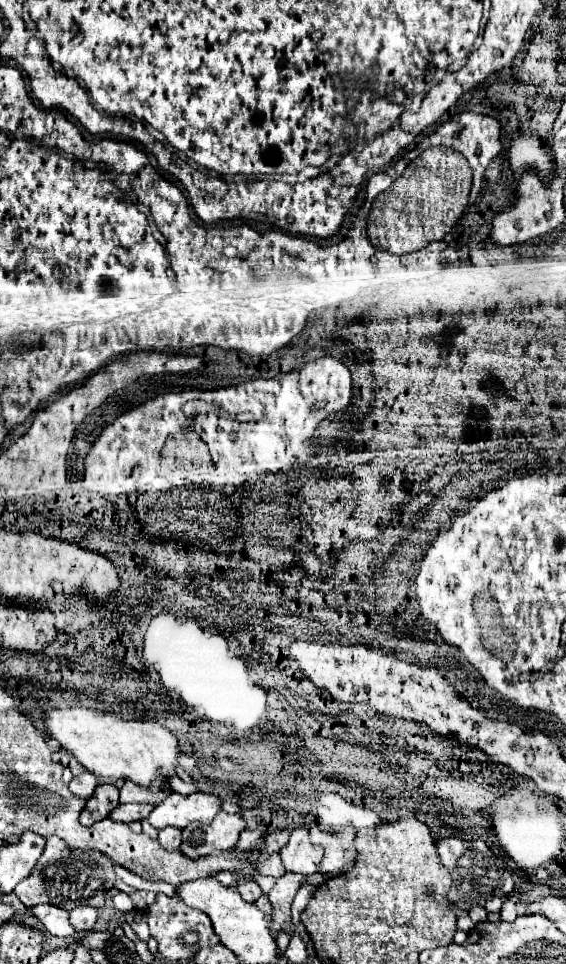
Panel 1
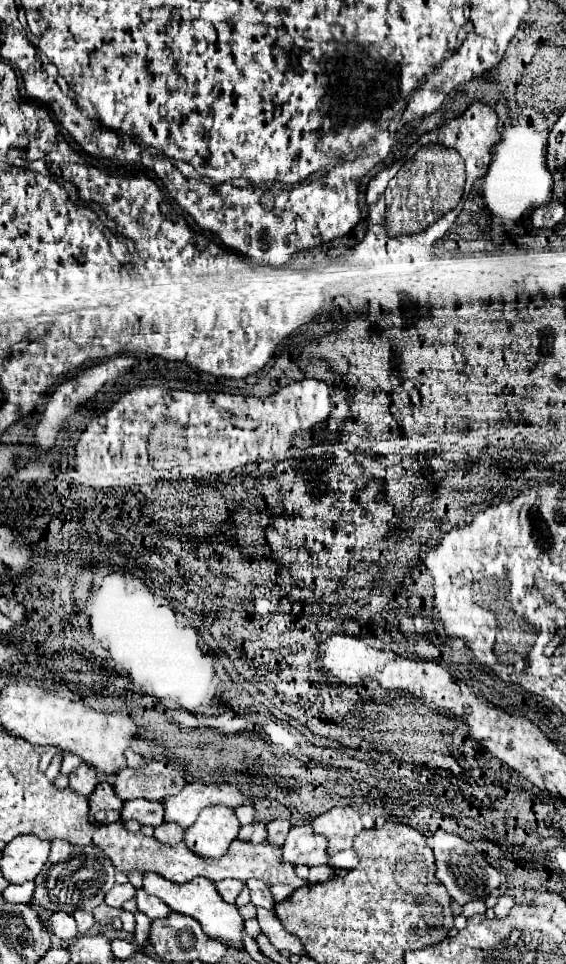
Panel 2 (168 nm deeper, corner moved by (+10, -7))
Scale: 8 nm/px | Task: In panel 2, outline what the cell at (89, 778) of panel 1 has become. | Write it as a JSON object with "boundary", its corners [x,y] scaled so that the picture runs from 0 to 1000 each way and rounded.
{"boundary":[[[141,794],[138,798],[131,798],[124,802],[124,816],[134,821],[134,823],[145,823],[145,825],[159,825],[170,814],[173,814],[173,800],[163,796],[163,794]]]}

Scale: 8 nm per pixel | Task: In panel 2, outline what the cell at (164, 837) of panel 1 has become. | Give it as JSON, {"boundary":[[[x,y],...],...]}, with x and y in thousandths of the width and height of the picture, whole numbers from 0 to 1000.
{"boundary":[[[286,854],[276,858],[272,862],[272,868],[286,874],[297,874],[297,877],[311,877],[314,872],[325,870],[325,860],[311,854]]]}

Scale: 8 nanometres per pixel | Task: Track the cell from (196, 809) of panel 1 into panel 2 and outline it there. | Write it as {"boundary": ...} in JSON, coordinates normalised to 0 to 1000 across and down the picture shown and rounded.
{"boundary":[[[336,812],[314,825],[300,825],[290,829],[293,835],[293,852],[307,852],[332,860],[350,850],[353,841],[367,835],[399,833],[410,837],[442,835],[449,827],[435,827],[417,814],[399,812]]]}

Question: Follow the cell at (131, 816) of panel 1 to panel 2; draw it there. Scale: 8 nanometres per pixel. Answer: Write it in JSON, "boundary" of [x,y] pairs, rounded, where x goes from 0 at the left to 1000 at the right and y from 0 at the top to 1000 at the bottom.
{"boundary":[[[261,829],[223,831],[216,839],[216,852],[226,852],[226,850],[244,850],[247,856],[279,858],[290,854],[290,833],[261,831]]]}

